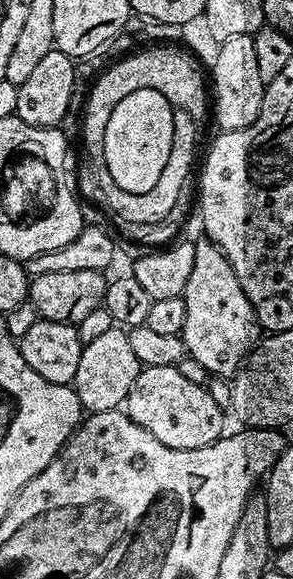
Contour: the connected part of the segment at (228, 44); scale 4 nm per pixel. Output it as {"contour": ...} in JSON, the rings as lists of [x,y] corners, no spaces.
{"contour":[[[229,36],[229,40],[218,43],[215,63],[209,70],[209,82],[213,87],[213,118],[220,131],[240,130],[257,120],[263,103],[265,83],[257,69],[257,51],[253,48],[253,37]]]}

